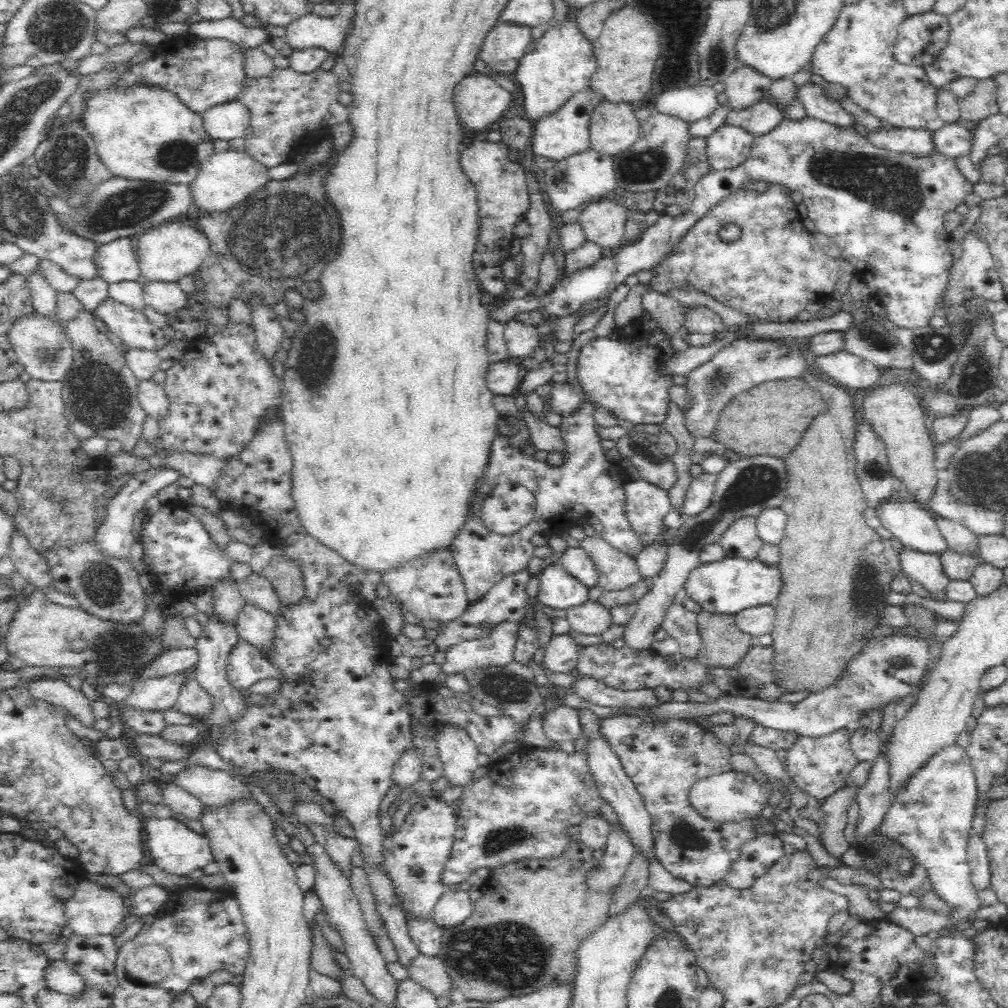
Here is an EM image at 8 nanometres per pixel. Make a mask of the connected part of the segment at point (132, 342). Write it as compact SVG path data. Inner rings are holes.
M108 298L105 302L94 311L95 319L100 319L108 325L109 332L118 336L128 348L146 349L146 350L162 350L171 340L164 336L162 329L156 324L152 324L146 318L144 310L137 310L132 305L121 304L112 298Z

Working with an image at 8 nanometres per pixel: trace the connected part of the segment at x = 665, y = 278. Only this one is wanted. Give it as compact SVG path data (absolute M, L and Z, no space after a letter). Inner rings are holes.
M768 181L764 192L742 188L727 194L690 228L680 244L674 246L673 254L654 269L659 276L650 287L664 295L673 289L696 290L738 312L770 322L792 321L809 303L823 301L836 289L839 265L825 254L823 246L815 241L815 234L804 227L797 204L792 200L792 191L782 183ZM726 223L740 226L738 240L727 242L718 235L720 226Z

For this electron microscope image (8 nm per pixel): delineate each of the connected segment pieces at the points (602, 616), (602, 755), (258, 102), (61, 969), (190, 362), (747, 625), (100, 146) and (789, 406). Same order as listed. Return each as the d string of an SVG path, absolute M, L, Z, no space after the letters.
M600 601L583 602L580 606L566 609L565 618L569 626L578 634L602 635L614 624L610 607Z
M575 708L575 711L582 729L581 742L585 745L582 752L586 752L588 769L590 769L590 775L596 783L600 798L614 809L618 819L624 825L624 829L630 833L630 839L632 839L635 849L642 849L648 855L649 860L652 860L650 832L652 820L643 804L643 799L636 790L634 782L627 776L618 754L613 751L606 736L603 736L602 729L600 729L600 716L592 712L590 708Z
M289 67L286 69L275 68L270 74L263 77L250 78L247 76L241 93L236 98L251 112L250 128L246 130L246 136L243 136L244 152L268 169L280 166L281 162L286 162L290 158L296 141L308 136L308 132L322 132L331 126L347 122L346 105L336 102L336 96L340 91L334 72L322 70L320 67L307 73L296 72Z
M50 960L43 968L46 987L59 993L77 995L84 988L84 979L66 961Z
M228 320L228 324L218 329L216 334L204 336L197 343L190 343L182 358L174 359L173 365L165 370L165 374L165 380L161 385L170 408L157 420L157 438L149 440L149 445L157 453L207 454L215 460L227 462L240 452L244 452L244 448L254 440L254 436L262 428L260 424L282 419L282 380L274 374L273 363L258 347L251 324L236 324Z
M772 604L745 608L733 615L738 628L754 640L764 634L771 634L777 617Z
M114 83L90 91L89 97L84 100L86 108L80 121L95 142L101 161L112 175L189 185L196 178L202 161L215 153L213 138L203 125L203 116L190 110L174 91L166 90L166 87L152 83L132 83L124 87Z
M800 376L789 379L776 379L761 382L758 386L748 392L732 398L718 414L713 429L711 430L711 438L716 442L720 442L724 448L740 454L742 457L774 456L774 458L782 458L788 452L794 450L794 446L798 444L798 438L802 434L802 430L810 424L810 421L826 410L826 404L820 398L818 393L814 392Z

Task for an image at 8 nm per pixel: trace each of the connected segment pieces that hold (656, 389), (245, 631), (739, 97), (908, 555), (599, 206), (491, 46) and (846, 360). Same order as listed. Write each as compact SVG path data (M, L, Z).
M639 316L624 328L615 328L608 340L601 338L584 344L576 362L578 381L588 401L604 407L618 419L635 424L663 424L671 410L670 388L674 386L668 360L680 354L664 328L650 316Z
M245 602L238 611L236 627L241 640L248 641L252 646L263 651L273 639L274 615Z
M741 64L724 81L725 94L732 110L754 104L760 97L768 95L772 78L748 64Z
M903 548L899 553L899 561L901 572L920 582L930 594L931 600L944 602L948 600L946 586L950 580L944 572L939 556L940 554L922 554Z
M608 196L585 204L578 220L588 241L596 242L602 248L613 248L624 240L626 222L631 215L630 207Z
M499 20L482 44L480 63L504 77L514 73L532 42L531 26Z
M845 350L828 356L817 356L814 358L814 370L829 376L842 387L864 391L864 388L870 390L881 386L882 372L879 366Z

